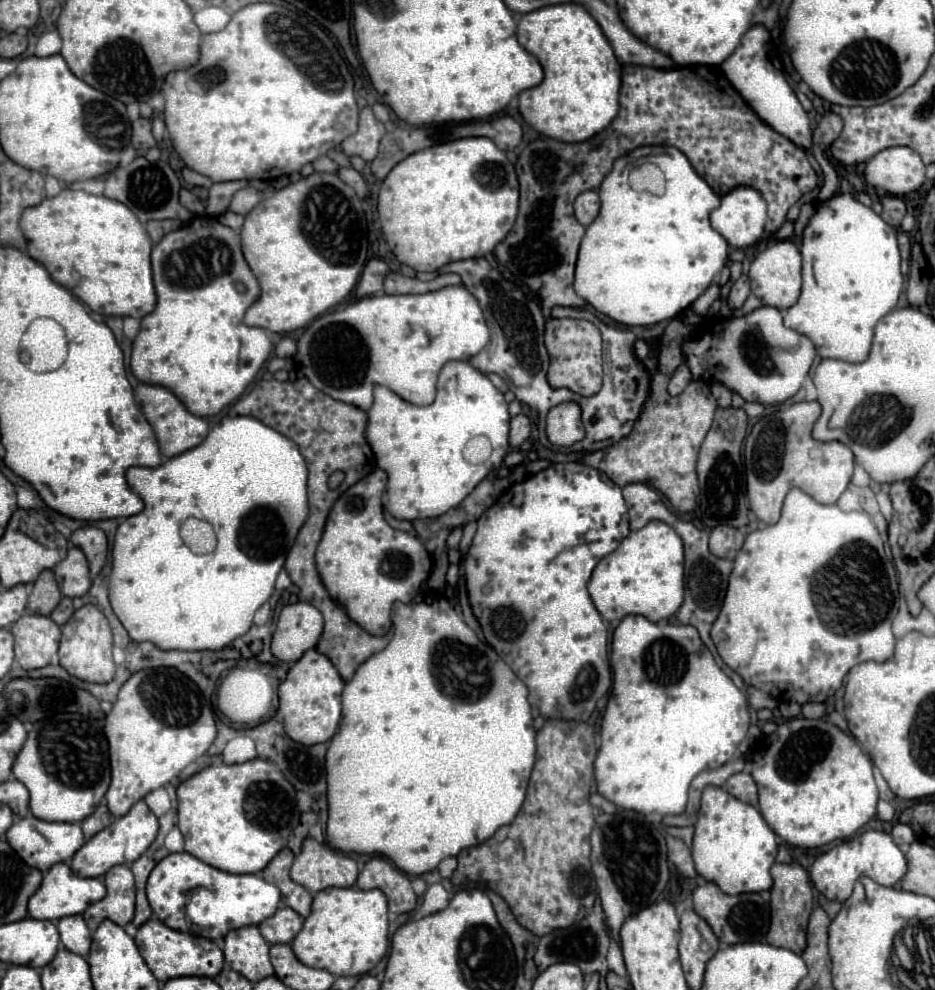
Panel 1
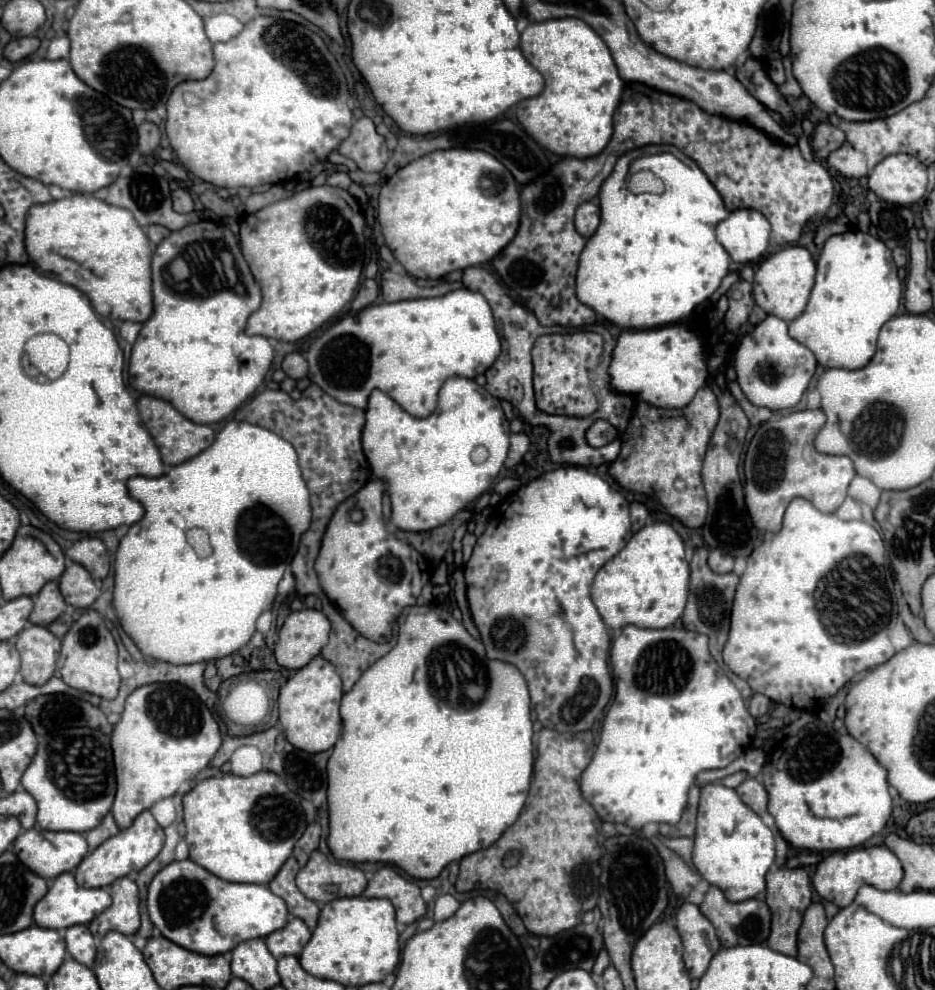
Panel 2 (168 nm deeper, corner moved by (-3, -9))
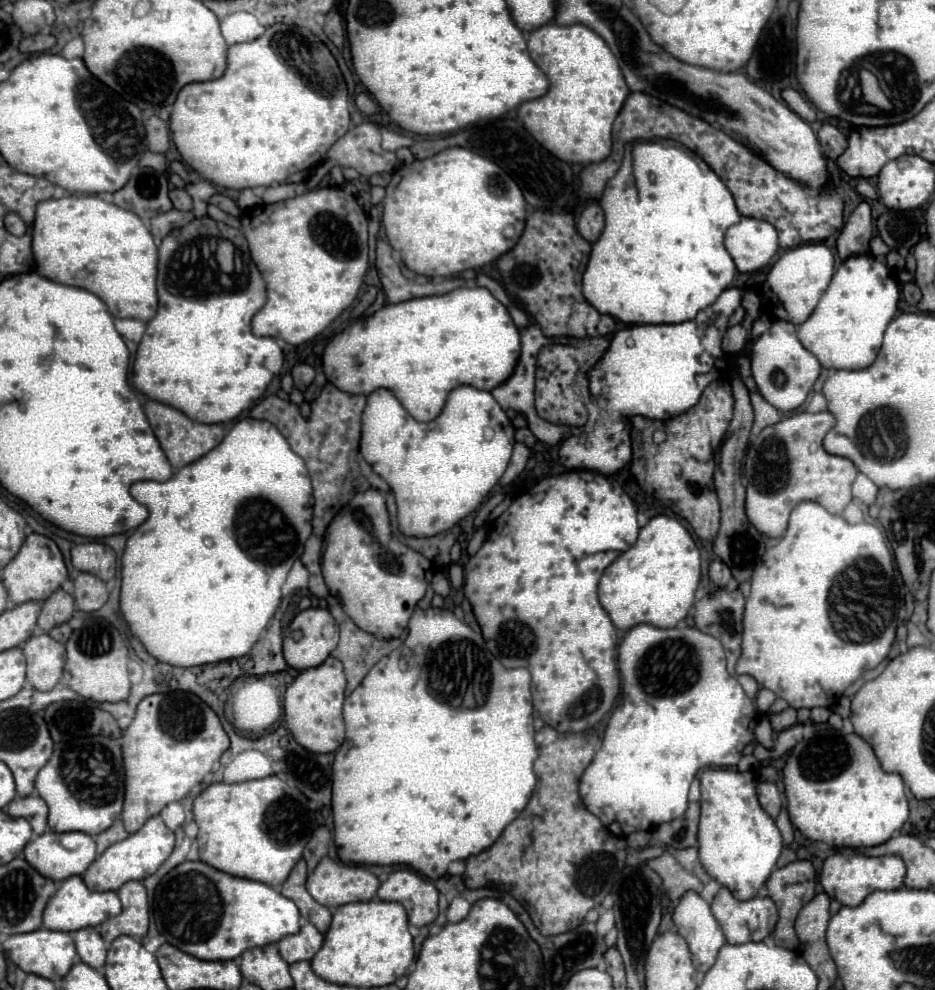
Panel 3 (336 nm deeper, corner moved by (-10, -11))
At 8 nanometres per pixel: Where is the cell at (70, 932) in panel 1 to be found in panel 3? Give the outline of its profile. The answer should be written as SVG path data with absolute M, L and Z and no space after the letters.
M82 928L80 932L76 932L74 942L76 942L76 950L78 950L78 956L82 958L82 962L86 962L88 966L92 966L96 970L104 968L106 944L96 928Z

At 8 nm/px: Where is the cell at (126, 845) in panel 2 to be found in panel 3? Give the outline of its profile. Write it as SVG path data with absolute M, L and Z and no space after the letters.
M152 816L138 832L130 834L122 842L112 844L102 856L98 856L82 878L92 890L98 892L118 890L122 884L130 880L144 880L146 876L154 874L160 868L160 864L172 854L172 850L174 850L174 832L162 822L160 816Z

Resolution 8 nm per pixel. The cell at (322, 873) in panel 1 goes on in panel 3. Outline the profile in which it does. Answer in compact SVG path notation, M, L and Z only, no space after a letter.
M322 858L306 882L312 898L328 908L350 902L372 900L380 888L380 880L362 866L336 864L332 858Z

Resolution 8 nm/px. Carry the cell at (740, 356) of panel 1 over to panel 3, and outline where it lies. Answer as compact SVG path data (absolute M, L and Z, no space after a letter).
M777 319L768 332L764 332L754 344L750 352L752 360L752 376L758 384L760 394L778 410L790 412L798 408L820 374L820 362L812 352L808 352L796 336L796 326L790 322Z

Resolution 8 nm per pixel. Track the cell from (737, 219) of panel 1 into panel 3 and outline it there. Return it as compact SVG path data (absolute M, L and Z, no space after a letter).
M742 218L726 230L724 246L740 272L756 272L768 266L778 252L778 234L764 220Z

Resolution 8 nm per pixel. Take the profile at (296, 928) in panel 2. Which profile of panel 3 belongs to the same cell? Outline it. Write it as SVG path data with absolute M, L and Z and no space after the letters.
M304 924L298 934L286 936L278 942L278 950L288 964L300 960L312 960L314 954L322 948L324 936L316 930L314 924Z

